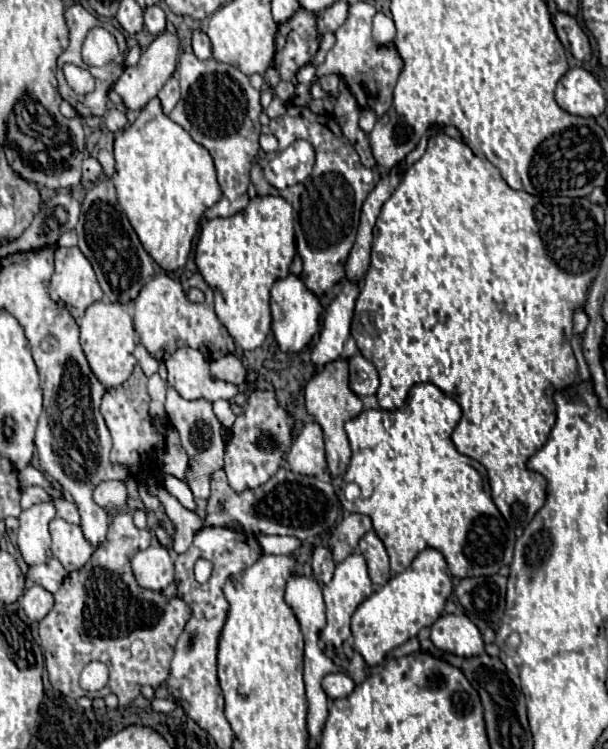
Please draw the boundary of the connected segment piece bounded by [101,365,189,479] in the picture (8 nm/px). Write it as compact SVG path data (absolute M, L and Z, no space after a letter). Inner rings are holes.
M139 365L135 367L133 375L123 385L107 389L103 403L101 403L101 413L107 421L107 427L113 437L113 449L111 449L113 463L123 463L135 475L145 475L143 471L147 469L157 479L161 477L161 473L171 473L177 479L185 477L187 465L189 465L187 453L183 453L179 435L175 433L175 429L171 425L153 427L153 421L149 417L147 377L143 375Z

